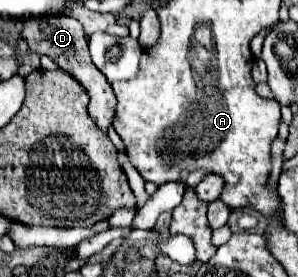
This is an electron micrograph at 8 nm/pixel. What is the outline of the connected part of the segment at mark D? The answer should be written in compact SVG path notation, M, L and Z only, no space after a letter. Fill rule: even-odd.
M40 16L40 18L30 18L24 24L22 30L22 38L26 40L26 44L30 46L30 50L34 50L36 54L46 54L50 56L64 72L68 72L70 76L74 76L88 92L90 96L90 106L88 112L94 118L94 122L98 124L98 128L102 132L108 132L108 128L114 122L114 110L116 110L116 96L110 88L110 84L106 82L104 74L92 64L90 60L90 52L88 52L88 38L86 32L82 28L82 24L76 18L70 16Z

